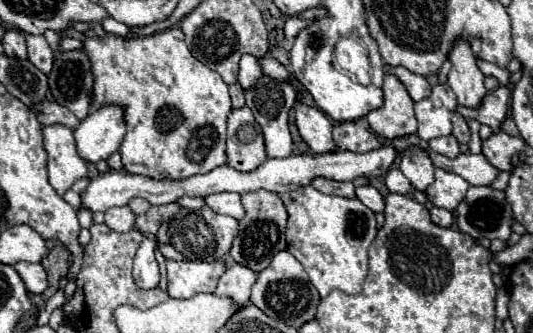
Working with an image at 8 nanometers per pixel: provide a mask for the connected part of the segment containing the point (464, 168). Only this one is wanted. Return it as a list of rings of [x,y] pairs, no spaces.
[[[423,143],[423,149],[433,159],[435,167],[463,177],[469,185],[491,185],[493,179],[499,173],[483,155],[471,155],[471,153],[465,155],[465,153],[461,153],[459,157],[449,159],[449,157],[437,155],[435,151],[429,151],[429,147],[425,143]]]

